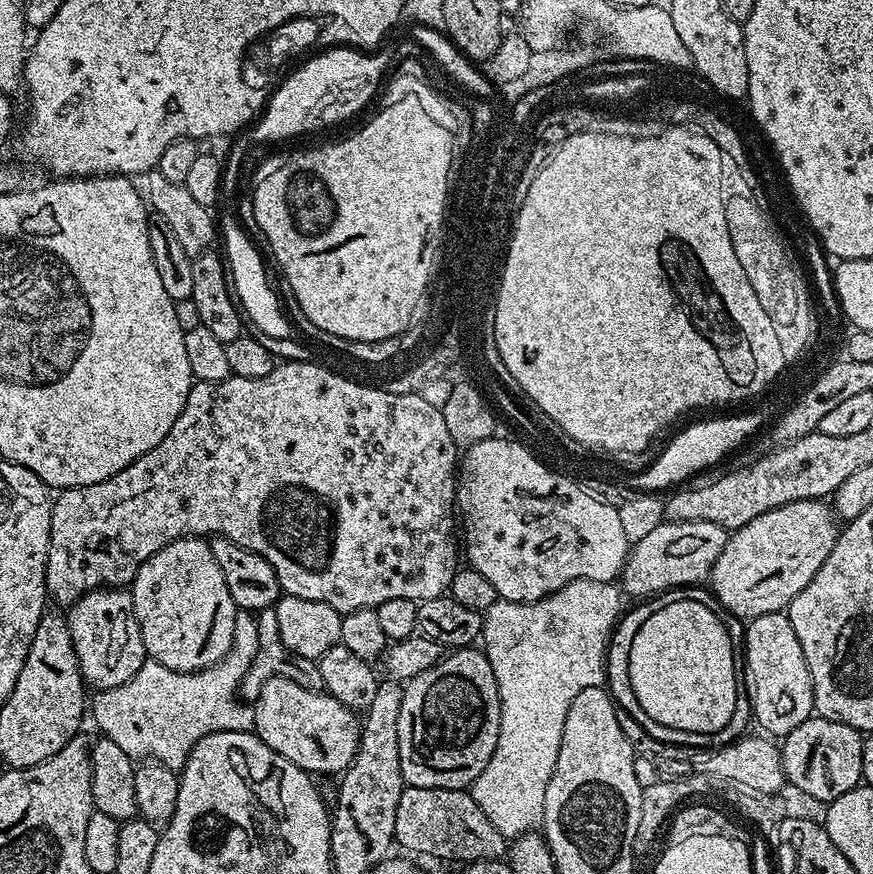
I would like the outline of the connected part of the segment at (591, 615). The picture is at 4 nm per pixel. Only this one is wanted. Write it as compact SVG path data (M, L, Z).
M572 580L533 604L497 599L496 604L483 613L482 651L498 682L500 729L498 746L490 762L486 762L486 770L482 770L470 786L470 791L474 802L482 806L482 814L486 814L506 838L522 836L541 827L546 786L550 786L550 774L554 774L554 762L558 762L566 710L570 710L570 702L574 702L582 690L599 688L605 683L608 642L622 615L620 596L621 589L615 583Z

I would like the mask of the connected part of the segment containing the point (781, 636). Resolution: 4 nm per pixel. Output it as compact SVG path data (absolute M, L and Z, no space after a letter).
M771 612L747 621L744 645L746 654L742 661L742 680L748 683L752 712L765 728L765 733L783 738L802 726L802 722L806 722L814 712L812 679L802 646L798 646L798 634L794 634L794 626L790 626L784 612Z

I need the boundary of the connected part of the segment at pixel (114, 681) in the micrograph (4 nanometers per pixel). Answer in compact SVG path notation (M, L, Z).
M95 588L67 609L66 619L85 685L92 687L93 684L96 690L117 688L138 674L144 665L146 653L134 614L131 591L124 588Z

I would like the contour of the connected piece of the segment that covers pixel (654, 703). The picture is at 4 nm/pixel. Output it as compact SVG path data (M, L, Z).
M680 601L656 611L638 629L630 645L630 685L635 697L650 718L674 730L694 731L712 736L720 732L732 720L736 712L736 680L738 684L738 662L732 653L726 626L713 610L702 602Z

